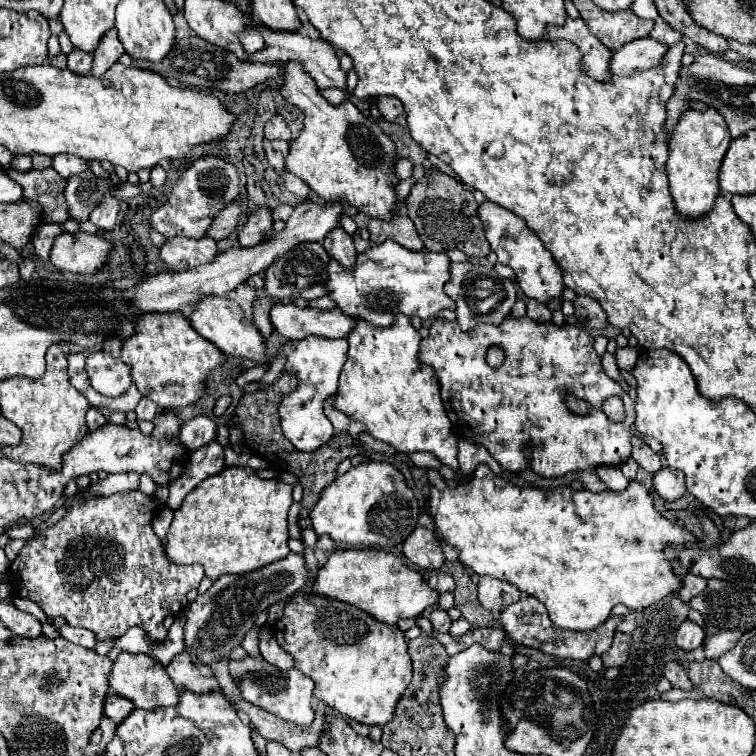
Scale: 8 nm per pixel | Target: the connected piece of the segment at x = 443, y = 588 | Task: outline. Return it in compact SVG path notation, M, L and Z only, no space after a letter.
M431 572L429 574L429 586L437 592L447 592L447 590L455 590L455 580L451 574L443 574L443 572Z

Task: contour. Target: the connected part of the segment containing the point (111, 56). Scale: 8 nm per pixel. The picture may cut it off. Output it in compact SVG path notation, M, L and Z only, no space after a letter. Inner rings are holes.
M113 28L113 30L109 30L103 38L101 38L101 44L99 44L99 48L93 52L93 70L91 70L91 74L95 76L95 78L99 78L99 76L103 76L117 60L119 60L119 56L123 54L125 50L123 50L123 46L121 46L121 42L119 42L119 38L117 38L117 30Z

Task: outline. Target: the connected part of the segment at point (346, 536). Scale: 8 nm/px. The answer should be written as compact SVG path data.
M363 462L327 486L311 512L313 530L351 548L395 548L417 526L419 502L403 474L389 462Z

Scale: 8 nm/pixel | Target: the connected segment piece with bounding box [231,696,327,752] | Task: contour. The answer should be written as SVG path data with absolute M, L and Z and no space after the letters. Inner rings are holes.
M233 696L231 702L235 704L237 710L245 712L251 720L251 726L255 730L259 730L259 734L265 740L277 740L283 746L287 746L289 750L303 750L307 746L317 746L319 744L319 736L325 724L325 712L327 706L323 702L317 704L317 712L315 712L315 720L309 728L297 728L281 718L277 718L275 714L269 714L267 710L261 710L249 702L245 702L241 696Z

